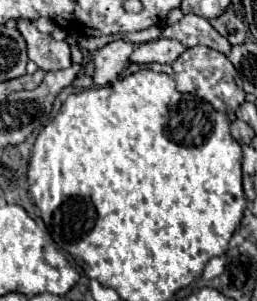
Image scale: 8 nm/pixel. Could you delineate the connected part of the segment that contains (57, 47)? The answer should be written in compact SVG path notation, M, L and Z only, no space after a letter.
M19 19L17 29L27 41L29 59L43 71L59 71L71 67L71 49L67 41L55 41L51 35L43 35L31 21Z

